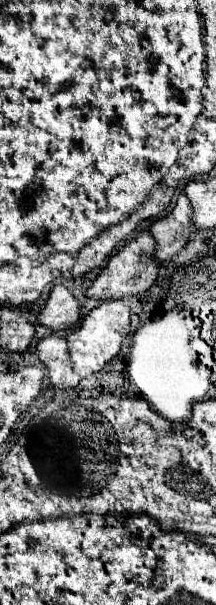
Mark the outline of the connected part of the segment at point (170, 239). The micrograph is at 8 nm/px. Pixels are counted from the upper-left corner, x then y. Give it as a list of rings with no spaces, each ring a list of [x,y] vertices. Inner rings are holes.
[[[184,193],[178,197],[174,209],[170,211],[170,215],[158,219],[152,227],[150,233],[156,239],[156,255],[154,259],[158,263],[168,261],[170,257],[174,257],[190,239],[194,227],[190,223],[190,215],[192,215],[192,207],[190,201],[184,197]]]

